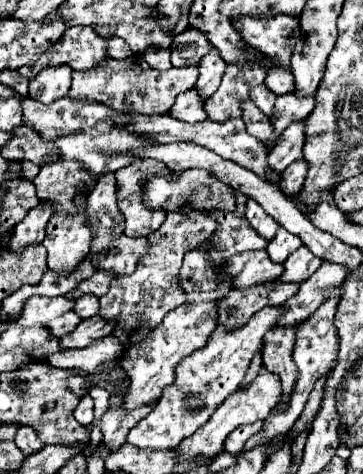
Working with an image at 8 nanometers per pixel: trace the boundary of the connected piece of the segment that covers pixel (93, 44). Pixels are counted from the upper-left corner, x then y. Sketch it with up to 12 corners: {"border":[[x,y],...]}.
{"border":[[90,26],[66,28],[62,38],[30,68],[68,64],[86,70],[104,60],[106,40]]}

